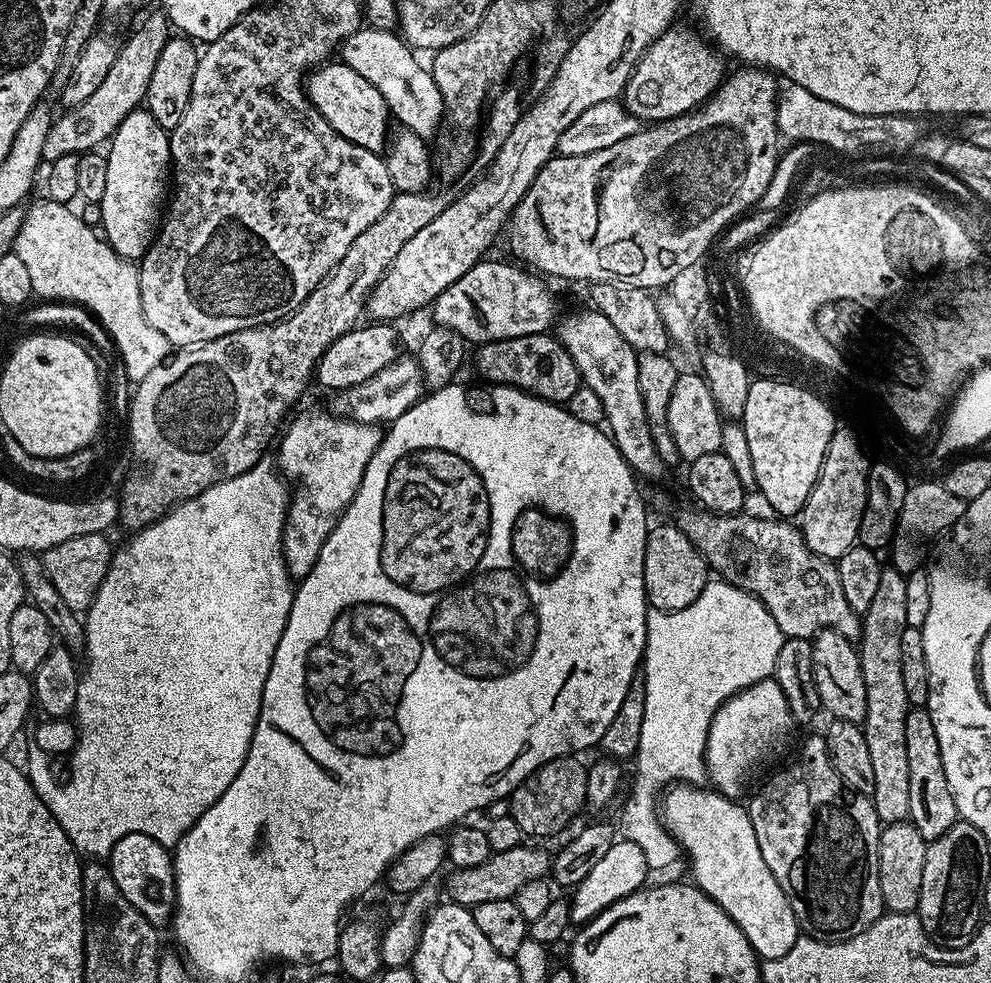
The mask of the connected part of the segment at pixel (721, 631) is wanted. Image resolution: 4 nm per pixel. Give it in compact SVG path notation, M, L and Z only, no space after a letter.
M723 578L709 579L698 598L685 609L677 612L649 611L646 630L648 637L642 661L646 714L642 718L642 738L638 738L638 750L634 757L636 781L620 812L618 830L623 839L638 844L649 868L657 869L680 856L679 844L665 831L660 821L659 796L677 782L700 786L708 780L704 751L714 714L734 694L772 676L774 662L778 662L778 650L782 650L786 637L760 599Z

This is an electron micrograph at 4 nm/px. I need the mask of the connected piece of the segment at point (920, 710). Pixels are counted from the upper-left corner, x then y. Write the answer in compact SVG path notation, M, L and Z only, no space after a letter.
M912 706L906 714L906 758L910 762L910 823L924 840L942 838L950 826L958 823L958 817L954 794L950 794L950 782L946 782L942 766L942 750L938 750L938 734L934 734L934 722L927 707Z

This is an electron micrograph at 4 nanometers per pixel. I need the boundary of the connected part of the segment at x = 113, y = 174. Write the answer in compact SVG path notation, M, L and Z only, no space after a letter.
M137 110L120 123L106 151L108 169L104 172L104 193L100 196L99 227L119 256L139 262L158 235L170 196L170 173L174 168L170 132L158 126L147 110Z

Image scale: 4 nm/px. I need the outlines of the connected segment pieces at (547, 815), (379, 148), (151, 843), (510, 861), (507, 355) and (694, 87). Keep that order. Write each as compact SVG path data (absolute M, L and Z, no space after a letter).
M575 755L559 756L528 775L523 784L512 791L509 797L510 816L523 830L525 837L554 836L560 833L574 816L585 807L585 776L587 765Z
M341 62L332 63L317 67L307 77L306 95L312 107L317 108L322 118L326 118L326 122L330 122L330 126L338 130L338 134L342 134L342 138L371 152L383 153L386 148L386 137L389 135L390 113L382 94L350 66Z
M141 832L126 834L111 848L111 854L106 858L106 863L108 869L111 870L111 877L114 878L115 885L125 895L126 900L152 925L157 928L167 927L174 915L176 901L176 875L173 870L171 851L150 835Z
M521 846L514 850L505 852L493 852L487 862L482 866L470 866L469 868L457 868L449 871L448 876L448 896L447 899L453 904L460 904L466 909L474 909L482 902L498 902L499 900L511 900L519 897L519 892L527 884L532 884L535 880L540 880L543 876L547 877L550 872L550 856L540 848L527 848Z
M548 332L495 340L479 345L475 352L476 368L485 376L485 381L521 388L524 392L531 392L538 398L549 400L551 404L567 405L574 395L574 390L582 386L578 366L574 364L562 342Z
M673 26L644 51L622 93L622 103L630 114L642 122L672 120L699 109L720 87L726 76L721 53L700 36L688 28Z

